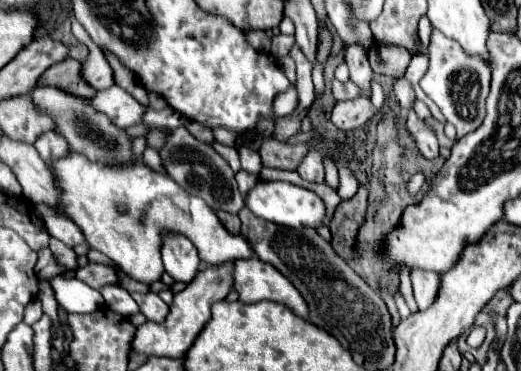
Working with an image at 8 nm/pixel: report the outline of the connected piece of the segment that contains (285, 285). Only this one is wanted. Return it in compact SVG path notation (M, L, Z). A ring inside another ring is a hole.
M256 257L238 259L234 261L234 265L234 289L238 291L240 301L276 301L290 307L290 311L308 321L308 307L302 295L296 291L296 287L292 287L292 283L284 275L280 275L280 271L276 271L276 267L272 267L270 263L262 263Z

